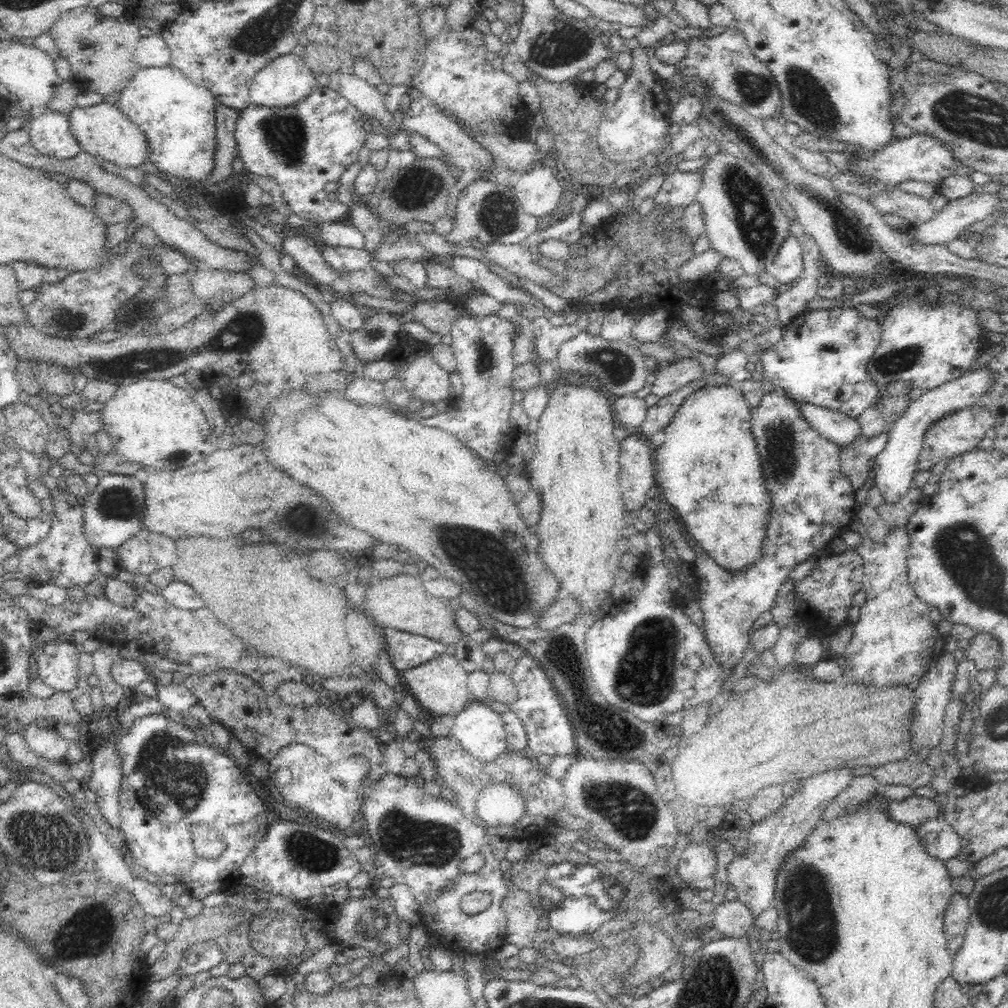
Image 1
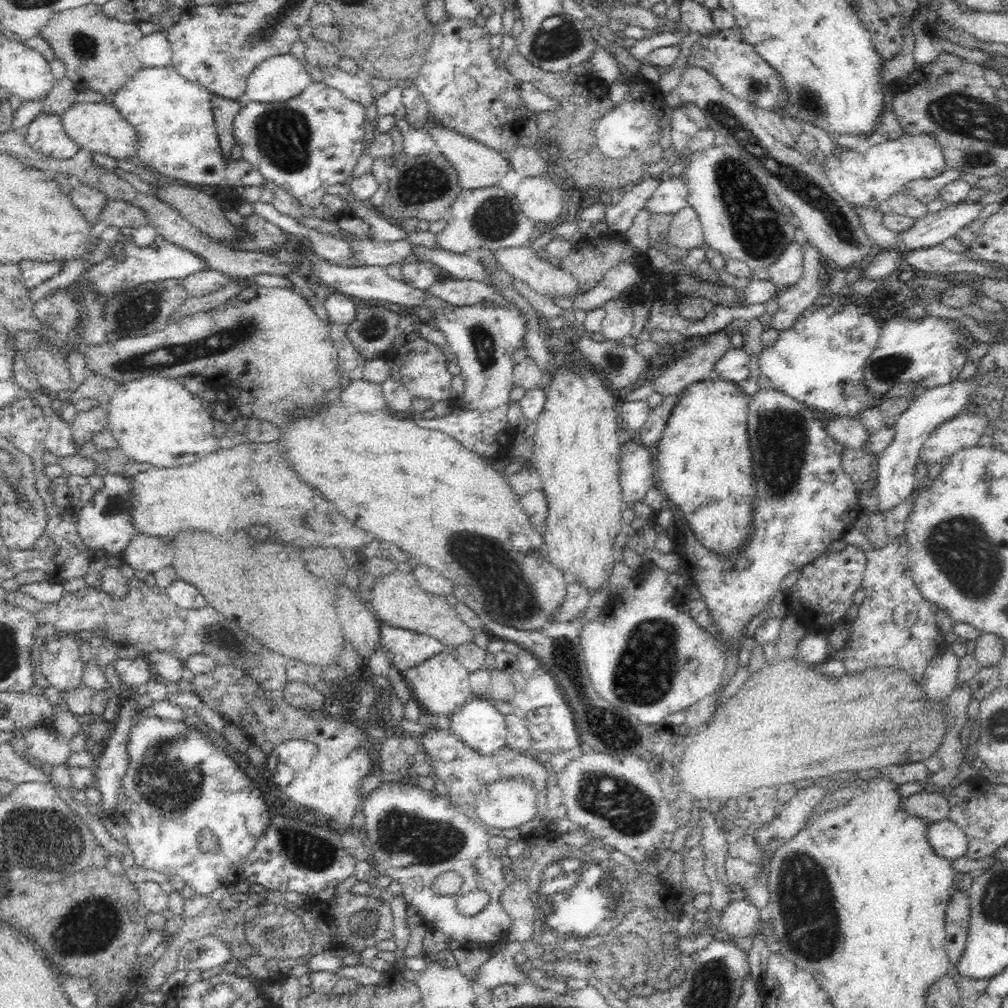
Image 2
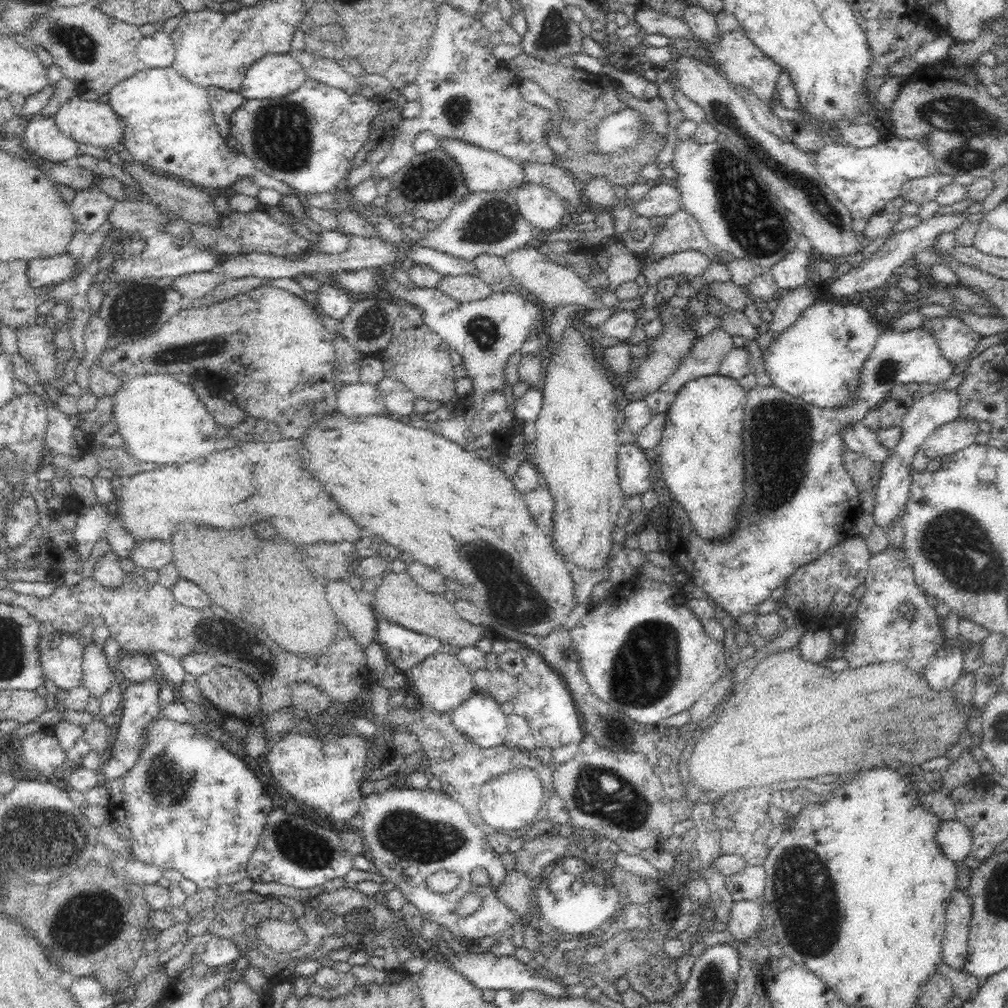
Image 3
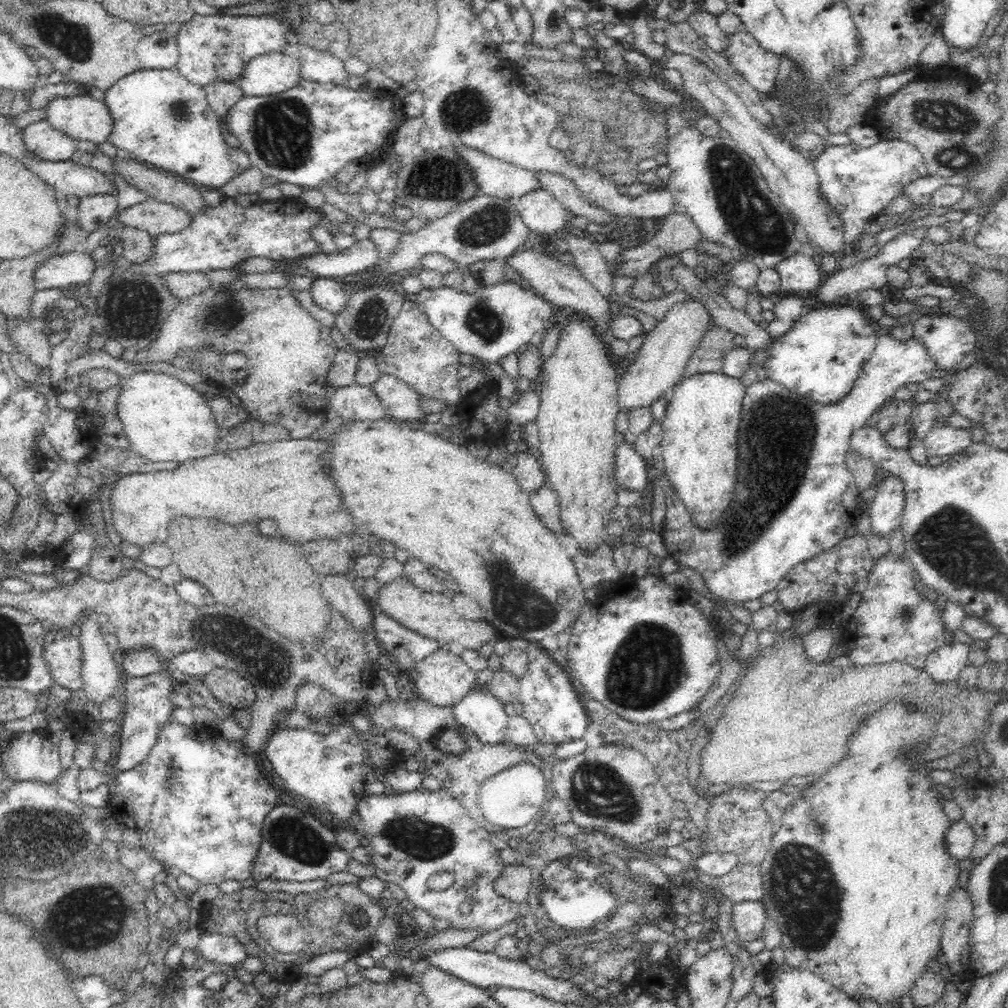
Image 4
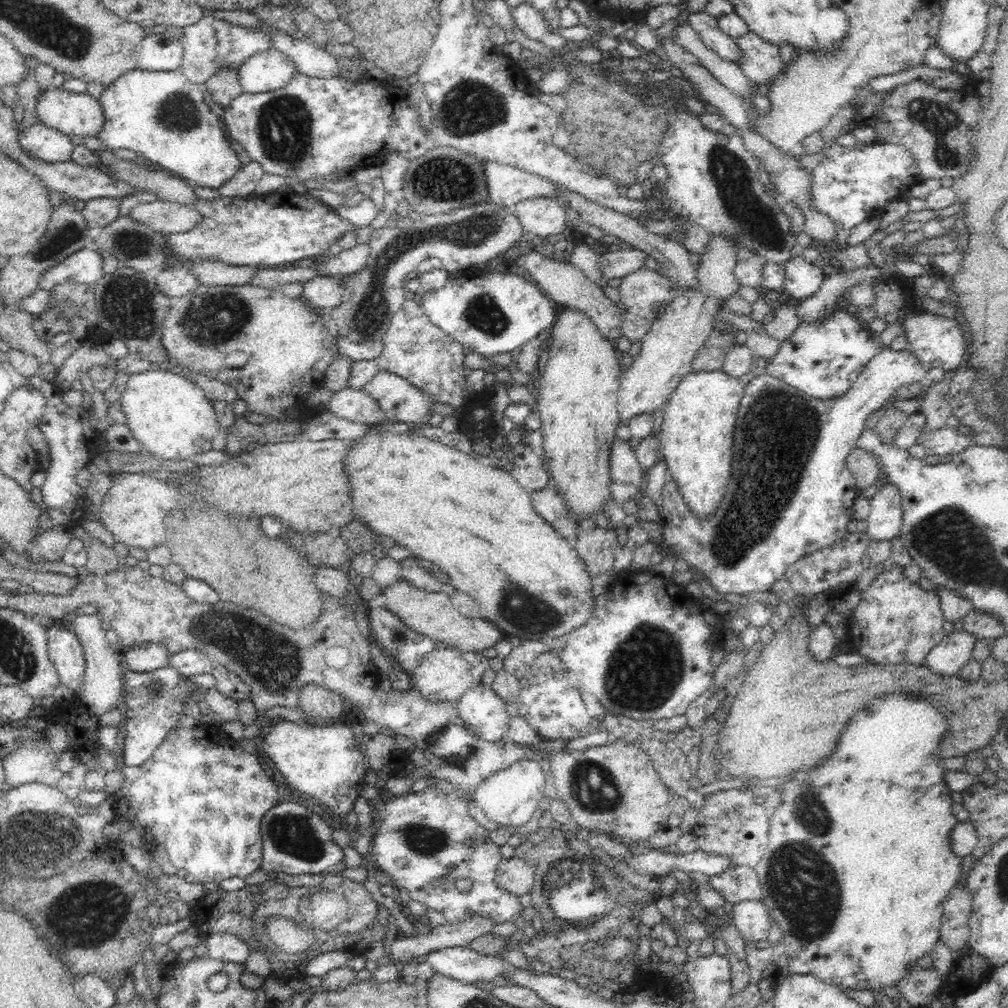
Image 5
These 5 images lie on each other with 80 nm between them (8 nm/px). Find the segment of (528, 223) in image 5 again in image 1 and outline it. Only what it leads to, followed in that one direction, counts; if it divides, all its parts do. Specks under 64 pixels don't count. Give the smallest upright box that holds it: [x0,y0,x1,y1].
[512,161,568,218]

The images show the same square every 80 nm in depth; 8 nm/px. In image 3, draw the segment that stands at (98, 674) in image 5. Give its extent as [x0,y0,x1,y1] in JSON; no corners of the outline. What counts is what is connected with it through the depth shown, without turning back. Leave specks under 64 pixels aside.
[81,639,115,698]

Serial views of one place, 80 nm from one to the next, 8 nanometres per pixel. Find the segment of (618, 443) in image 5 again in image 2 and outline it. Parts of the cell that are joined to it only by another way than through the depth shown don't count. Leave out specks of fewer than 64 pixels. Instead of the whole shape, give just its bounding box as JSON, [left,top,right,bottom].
[619,437,656,508]

